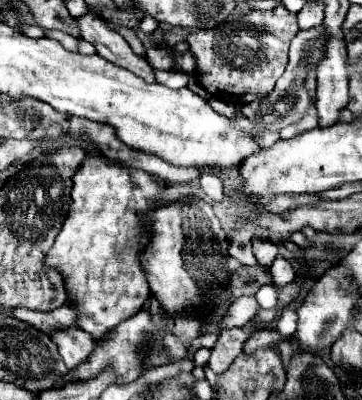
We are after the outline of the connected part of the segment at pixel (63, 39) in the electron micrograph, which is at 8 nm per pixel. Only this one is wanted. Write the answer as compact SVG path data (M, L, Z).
M46 31L46 37L54 37L64 49L70 49L70 51L76 51L76 47L78 47L78 41L64 31Z

